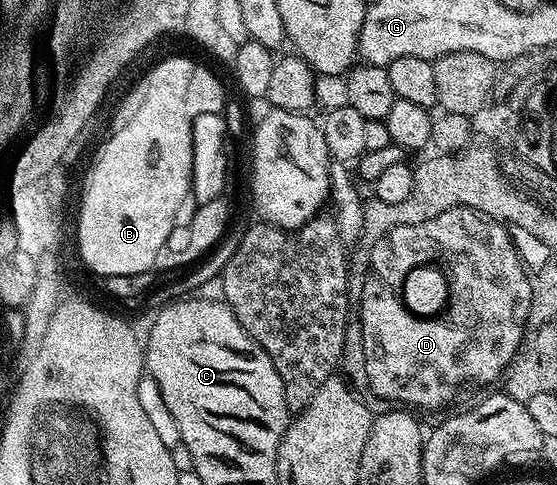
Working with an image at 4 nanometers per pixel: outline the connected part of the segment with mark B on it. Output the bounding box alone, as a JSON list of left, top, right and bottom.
[82,55,193,276]

